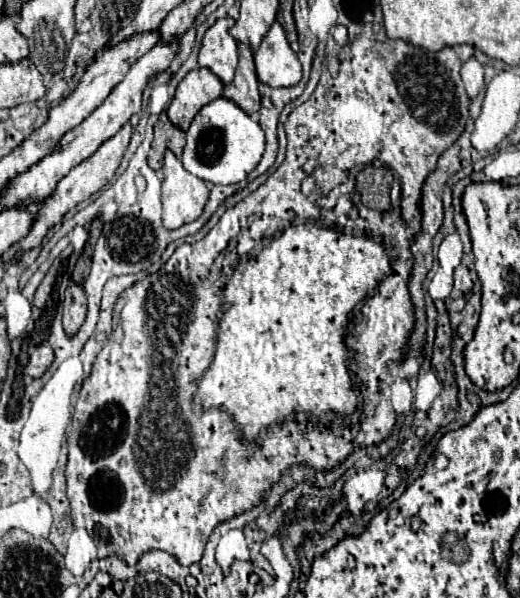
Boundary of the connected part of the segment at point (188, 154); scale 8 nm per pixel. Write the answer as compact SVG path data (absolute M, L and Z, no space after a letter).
M219 97L205 105L193 119L187 131L187 145L183 149L183 167L195 177L213 185L233 185L257 167L265 149L265 135L259 123L255 123L233 101Z

